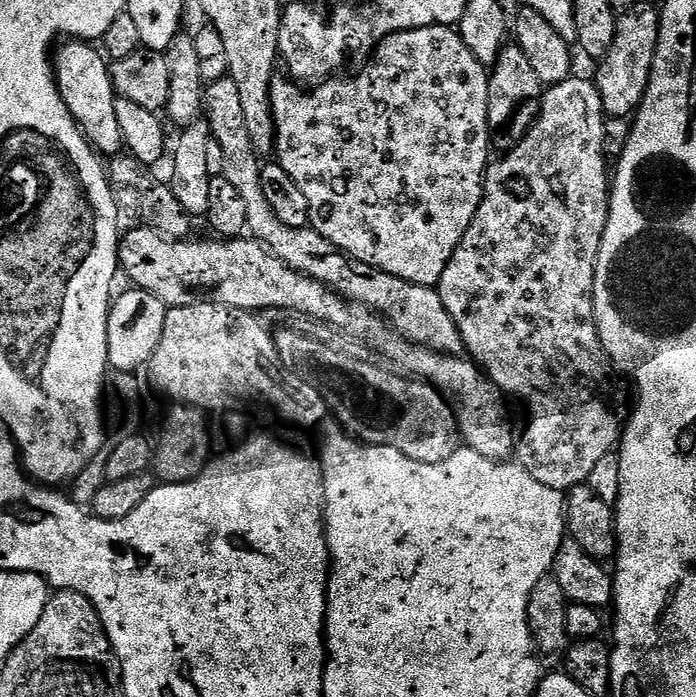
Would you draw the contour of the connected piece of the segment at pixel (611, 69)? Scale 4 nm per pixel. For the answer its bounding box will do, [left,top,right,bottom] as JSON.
[594,6,661,117]

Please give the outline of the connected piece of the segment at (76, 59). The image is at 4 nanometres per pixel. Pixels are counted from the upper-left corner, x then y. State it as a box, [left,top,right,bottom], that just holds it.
[54,42,125,158]

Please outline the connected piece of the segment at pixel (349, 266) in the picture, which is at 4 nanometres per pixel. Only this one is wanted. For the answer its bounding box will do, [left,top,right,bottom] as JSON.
[204,78,465,358]

